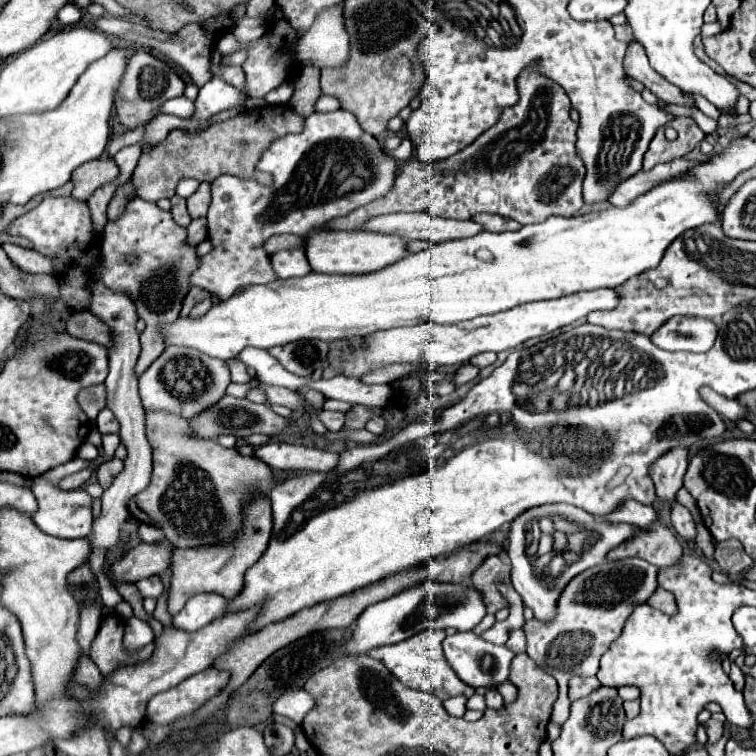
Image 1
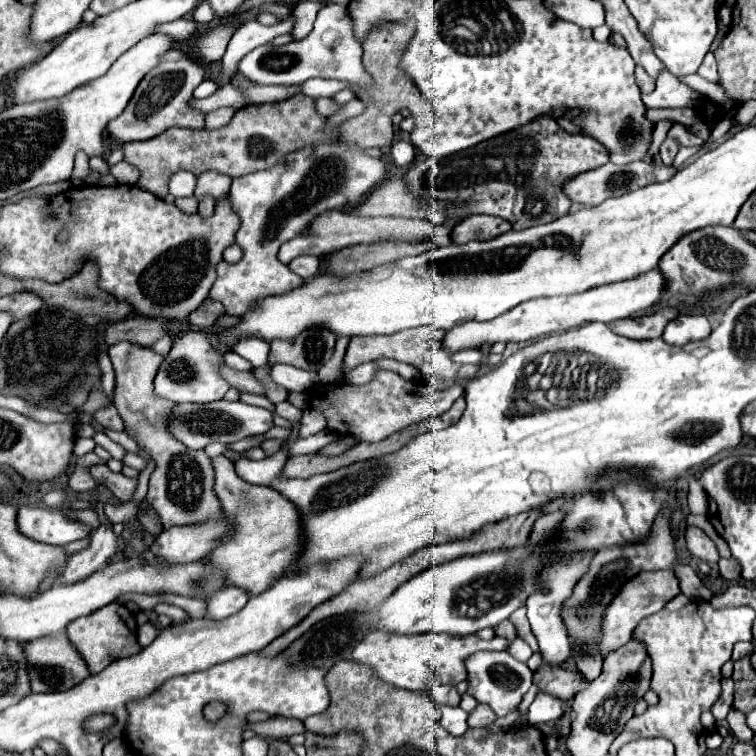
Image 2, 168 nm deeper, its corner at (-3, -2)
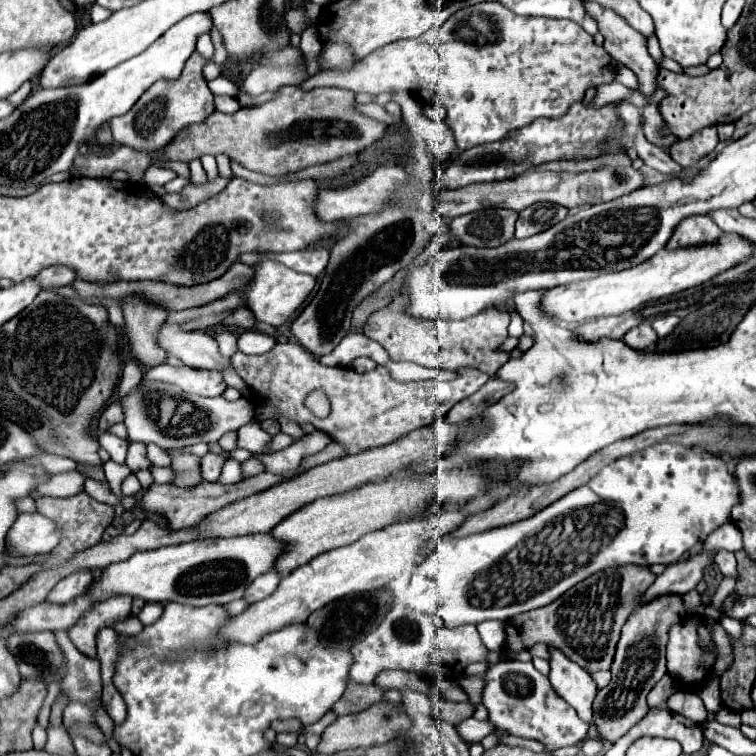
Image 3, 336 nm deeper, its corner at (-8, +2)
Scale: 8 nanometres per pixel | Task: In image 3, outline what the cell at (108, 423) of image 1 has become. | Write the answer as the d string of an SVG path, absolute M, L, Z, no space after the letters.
M110 402L104 410L102 410L102 414L100 414L100 420L98 420L98 424L100 424L100 432L106 432L108 430L108 426L112 426L112 424L118 424L118 422L122 422L124 420L124 412L122 412L122 408L120 408L120 402Z

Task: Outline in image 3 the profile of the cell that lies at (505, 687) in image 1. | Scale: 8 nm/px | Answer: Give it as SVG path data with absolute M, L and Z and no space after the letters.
M468 718L464 722L456 726L456 730L462 740L466 744L470 742L480 742L484 736L488 736L494 730L494 724L486 718L486 720L476 720L476 718Z

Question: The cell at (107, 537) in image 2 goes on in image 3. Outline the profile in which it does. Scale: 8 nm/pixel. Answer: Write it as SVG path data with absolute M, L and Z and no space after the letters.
M82 568L82 570L76 570L72 572L70 576L62 578L54 588L52 592L48 594L48 602L56 602L56 604L66 604L70 602L72 598L80 596L92 582L92 570L88 568Z

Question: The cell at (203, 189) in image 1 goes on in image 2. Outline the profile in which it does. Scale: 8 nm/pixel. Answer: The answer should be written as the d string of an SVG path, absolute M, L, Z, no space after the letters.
M211 170L211 172L205 172L197 177L194 195L201 200L203 196L211 194L217 200L219 196L225 196L229 192L229 186L231 186L229 176L223 176L219 172Z

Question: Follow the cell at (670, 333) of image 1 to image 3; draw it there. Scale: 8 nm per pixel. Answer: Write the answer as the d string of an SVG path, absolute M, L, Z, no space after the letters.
M662 316L652 322L652 328L656 330L658 338L664 340L664 336L668 336L668 332L672 332L672 328L676 328L676 324L680 324L678 316Z

